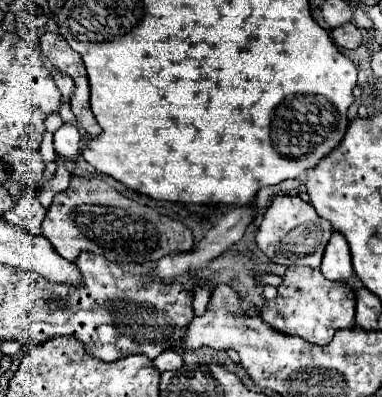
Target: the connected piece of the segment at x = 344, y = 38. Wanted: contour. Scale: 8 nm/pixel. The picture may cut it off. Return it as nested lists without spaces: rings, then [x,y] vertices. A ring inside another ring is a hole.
[[[346,23],[338,29],[334,29],[332,37],[334,37],[336,45],[340,45],[344,49],[358,49],[364,43],[364,35],[354,23]]]

